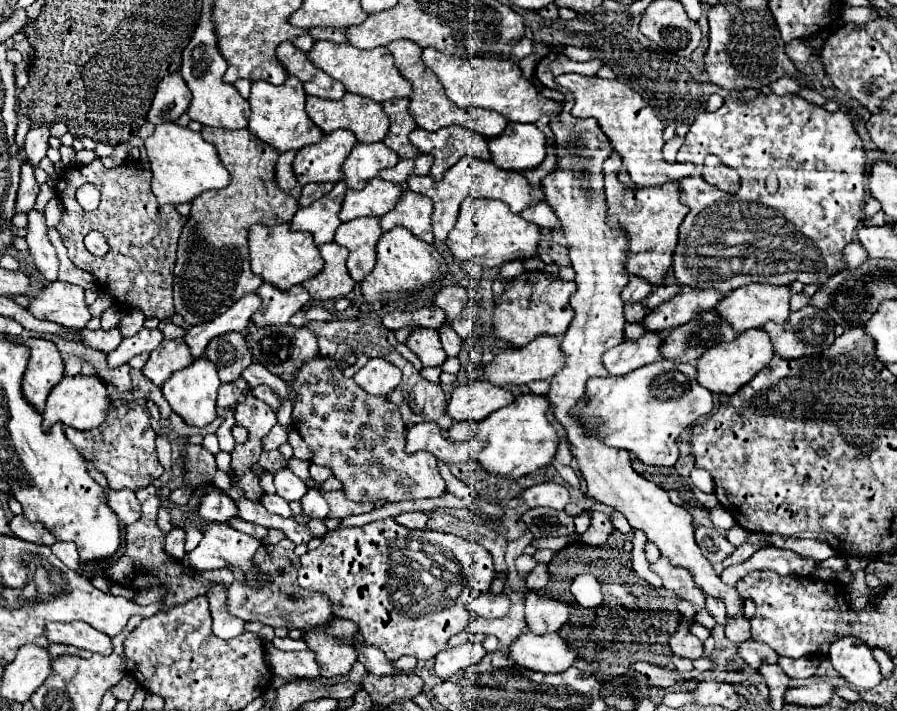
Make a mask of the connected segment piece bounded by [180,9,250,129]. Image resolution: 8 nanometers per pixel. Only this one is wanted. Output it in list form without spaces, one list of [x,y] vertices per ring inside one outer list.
[[[212,9],[202,15],[200,25],[188,43],[188,47],[182,53],[182,67],[180,73],[192,91],[192,103],[188,107],[188,117],[192,121],[198,121],[208,127],[224,127],[224,129],[246,129],[250,119],[250,105],[246,99],[240,97],[240,93],[234,89],[234,85],[228,85],[222,81],[224,71],[228,69],[228,63],[218,51],[216,35],[214,35],[214,23],[210,17]]]

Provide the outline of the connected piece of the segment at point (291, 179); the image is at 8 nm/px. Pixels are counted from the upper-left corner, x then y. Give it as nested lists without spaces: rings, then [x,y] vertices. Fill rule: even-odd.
[[[286,151],[286,153],[280,153],[278,159],[276,159],[276,183],[282,191],[286,191],[288,195],[292,195],[296,201],[300,199],[300,191],[302,191],[302,185],[296,181],[296,177],[290,173],[290,165],[294,161],[294,151]]]

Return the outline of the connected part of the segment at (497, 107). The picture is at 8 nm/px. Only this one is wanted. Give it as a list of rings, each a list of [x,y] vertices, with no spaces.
[[[428,47],[422,51],[422,63],[434,71],[434,75],[440,79],[444,87],[446,97],[458,107],[492,109],[514,123],[536,123],[542,115],[558,115],[562,111],[560,103],[550,101],[536,91],[536,87],[520,73],[520,67],[514,61],[484,59],[484,57],[460,59]]]

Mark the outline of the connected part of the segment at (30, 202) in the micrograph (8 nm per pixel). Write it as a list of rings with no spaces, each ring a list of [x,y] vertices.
[[[24,161],[22,171],[20,171],[18,195],[16,195],[16,211],[28,215],[28,211],[32,211],[32,207],[34,207],[36,195],[38,195],[38,183],[34,179],[34,167]]]

